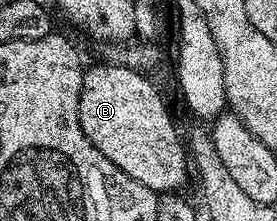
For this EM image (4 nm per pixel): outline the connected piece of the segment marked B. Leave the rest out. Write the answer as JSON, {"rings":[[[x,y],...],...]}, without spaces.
{"rings":[[[116,61],[101,63],[98,67],[86,66],[81,77],[79,125],[83,129],[87,141],[91,141],[91,145],[95,145],[95,149],[99,149],[99,153],[103,153],[103,157],[107,157],[107,161],[111,161],[111,165],[123,169],[123,173],[127,173],[127,177],[147,185],[147,189],[152,191],[173,193],[181,189],[177,187],[181,187],[185,183],[187,148],[179,134],[179,127],[177,131],[176,125],[173,124],[172,113],[165,108],[165,103],[161,100],[156,85],[149,78],[148,74],[130,67],[122,67]]]}

